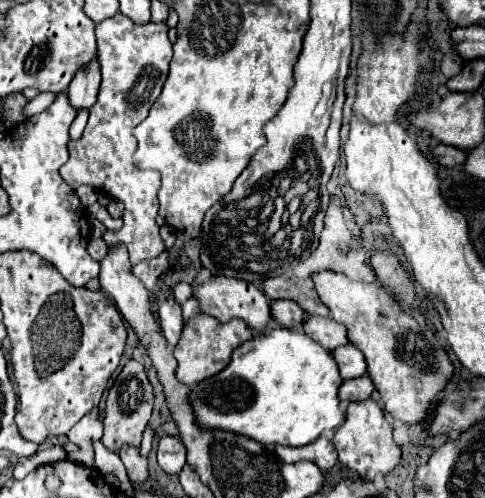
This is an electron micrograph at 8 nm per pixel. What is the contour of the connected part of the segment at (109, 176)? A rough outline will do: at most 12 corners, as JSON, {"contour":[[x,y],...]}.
{"contour":[[97,23],[103,73],[59,169],[125,205],[133,263],[165,251],[161,179],[139,171],[133,129],[169,73],[165,23]]}

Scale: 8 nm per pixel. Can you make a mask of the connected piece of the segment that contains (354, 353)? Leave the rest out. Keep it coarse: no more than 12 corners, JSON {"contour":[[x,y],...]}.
{"contour":[[343,345],[331,355],[343,379],[355,379],[367,371],[357,347]]}

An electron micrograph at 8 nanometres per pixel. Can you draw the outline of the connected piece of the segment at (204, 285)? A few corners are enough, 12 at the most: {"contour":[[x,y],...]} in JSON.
{"contour":[[211,275],[193,285],[201,313],[263,331],[267,297],[255,283]]}

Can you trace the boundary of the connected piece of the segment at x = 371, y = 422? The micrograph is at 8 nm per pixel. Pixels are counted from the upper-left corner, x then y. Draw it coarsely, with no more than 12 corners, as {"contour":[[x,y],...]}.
{"contour":[[373,399],[347,407],[339,461],[373,481],[401,461],[393,427]]}

